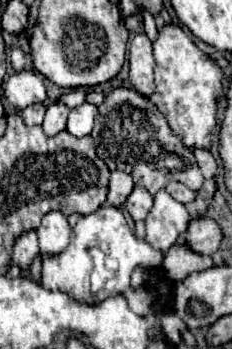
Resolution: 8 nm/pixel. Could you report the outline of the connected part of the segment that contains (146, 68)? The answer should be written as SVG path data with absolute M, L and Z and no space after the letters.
M139 33L133 37L129 45L129 81L133 89L145 97L153 95L155 83L153 83L153 43L145 33Z

